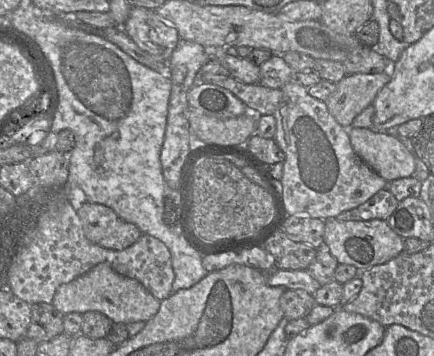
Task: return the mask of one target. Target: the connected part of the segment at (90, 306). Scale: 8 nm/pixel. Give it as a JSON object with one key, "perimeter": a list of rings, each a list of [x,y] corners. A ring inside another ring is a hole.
{"perimeter":[[[101,262],[85,274],[60,285],[52,305],[63,315],[84,314],[90,311],[106,315],[113,323],[147,322],[157,314],[161,301],[155,298],[139,281],[116,272],[110,264]]]}

